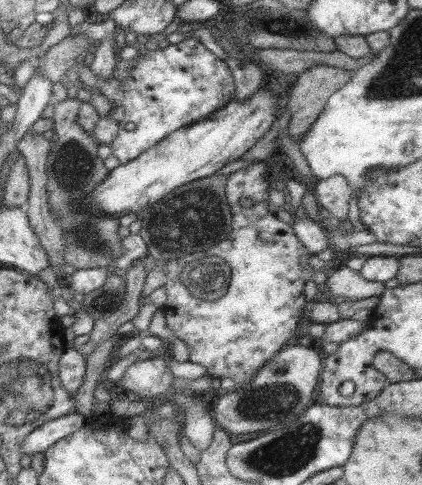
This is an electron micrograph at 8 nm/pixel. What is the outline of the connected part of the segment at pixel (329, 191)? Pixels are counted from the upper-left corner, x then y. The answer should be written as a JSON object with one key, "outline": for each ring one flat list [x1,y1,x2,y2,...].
{"outline":[[334,174,324,180,318,179,311,191,320,209,327,210,339,221,347,220,348,200,354,193,348,188,348,182,342,176]]}

